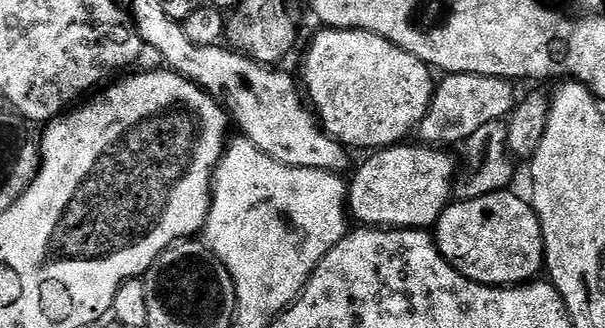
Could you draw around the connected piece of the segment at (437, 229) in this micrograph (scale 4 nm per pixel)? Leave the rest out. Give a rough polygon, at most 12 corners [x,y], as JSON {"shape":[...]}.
{"shape":[[507,189],[452,201],[438,252],[489,287],[537,280],[533,206]]}

